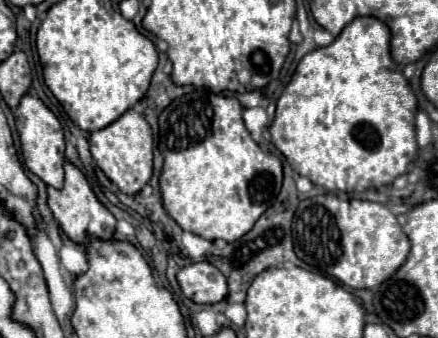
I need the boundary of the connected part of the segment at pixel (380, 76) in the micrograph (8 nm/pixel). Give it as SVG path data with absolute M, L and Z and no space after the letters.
M357 17L331 45L315 49L301 59L291 83L277 101L277 113L269 127L271 143L299 175L327 191L365 191L391 185L417 155L417 99L401 67L391 59L389 41L391 31L385 23L375 17Z

